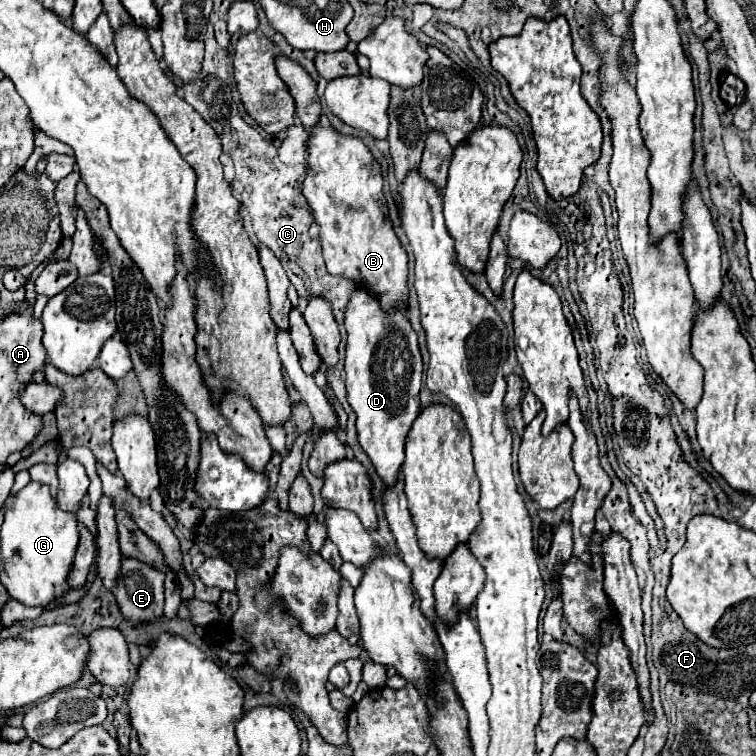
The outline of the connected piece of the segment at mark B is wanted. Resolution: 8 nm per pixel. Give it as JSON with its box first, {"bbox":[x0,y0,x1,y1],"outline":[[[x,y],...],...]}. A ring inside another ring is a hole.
{"bbox":[275,55,407,309],"outline":[[[277,55],[275,65],[295,99],[295,115],[309,135],[309,171],[303,181],[303,195],[309,201],[315,223],[321,227],[319,239],[327,271],[335,276],[345,275],[353,281],[359,279],[361,285],[379,295],[383,309],[407,303],[407,255],[391,227],[389,211],[385,213],[381,165],[359,137],[341,135],[333,127],[321,127],[322,108],[317,98],[317,83],[297,61]]]}

